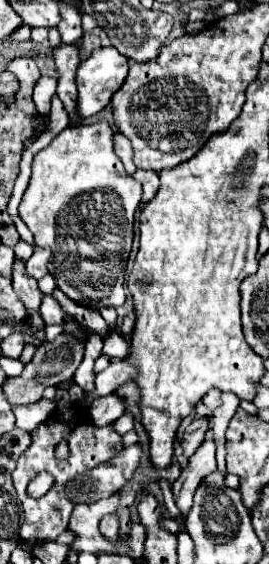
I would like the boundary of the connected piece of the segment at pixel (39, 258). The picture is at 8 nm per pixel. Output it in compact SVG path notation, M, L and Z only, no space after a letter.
M35 246L33 256L31 256L31 258L27 260L27 264L25 264L25 266L27 266L27 274L33 276L35 280L41 280L43 276L49 274L49 268L47 268L49 260L51 260L49 250L41 250L39 246Z

